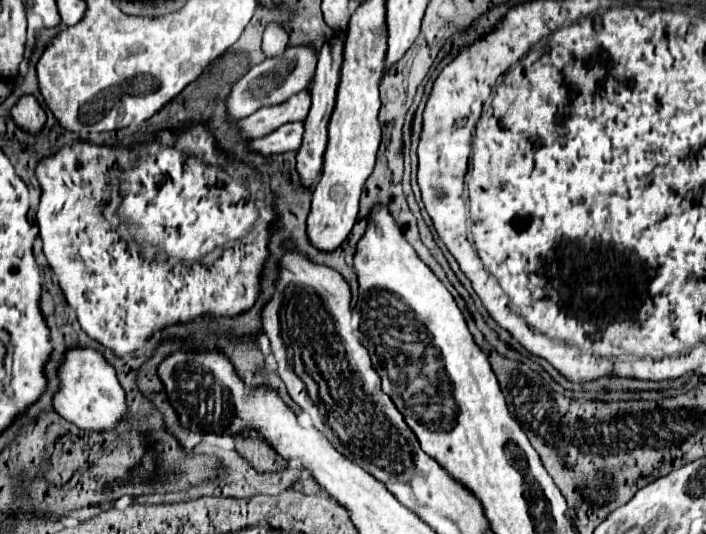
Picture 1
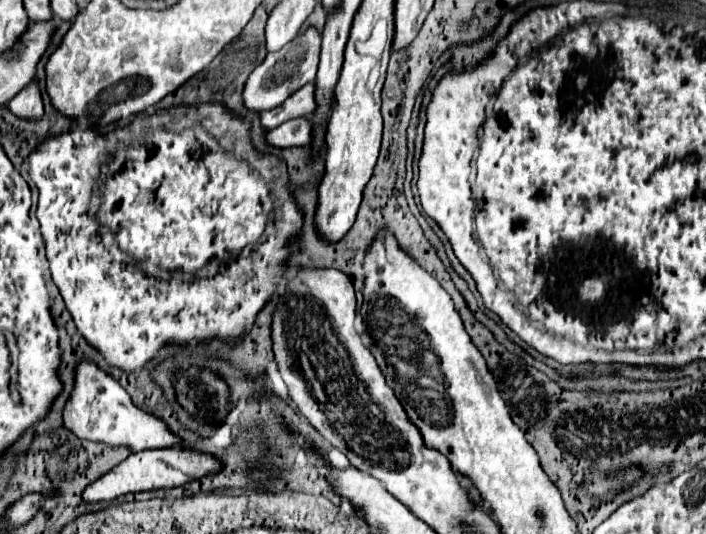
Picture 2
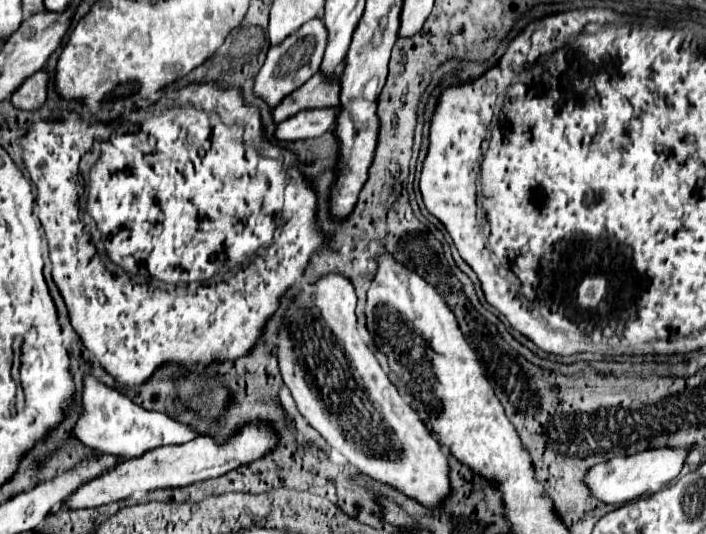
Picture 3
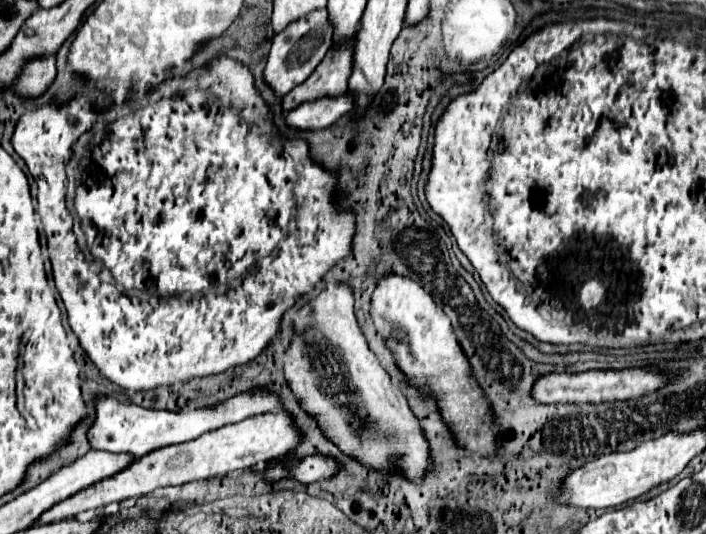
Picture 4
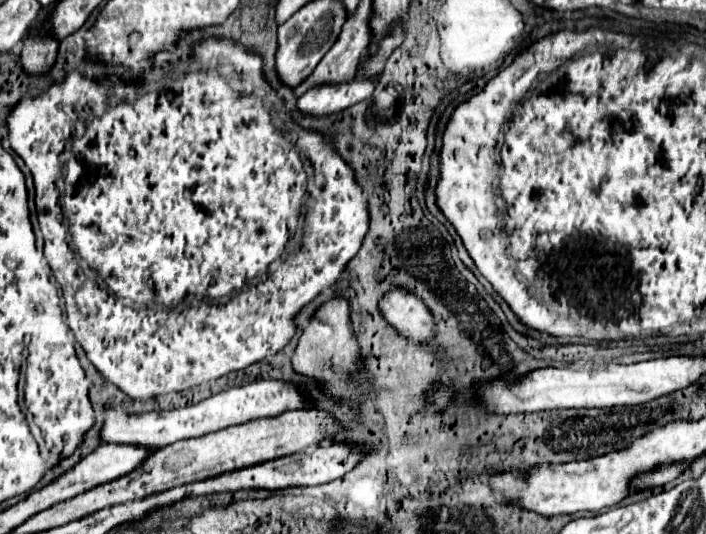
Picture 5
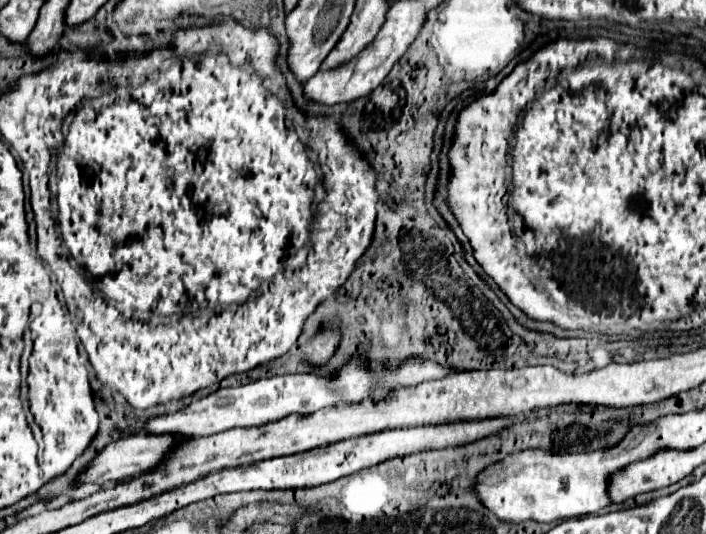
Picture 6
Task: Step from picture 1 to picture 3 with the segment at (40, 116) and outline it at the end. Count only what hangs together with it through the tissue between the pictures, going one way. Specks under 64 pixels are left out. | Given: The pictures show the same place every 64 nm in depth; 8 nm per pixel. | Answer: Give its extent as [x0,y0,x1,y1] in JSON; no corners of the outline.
[10,70,48,110]

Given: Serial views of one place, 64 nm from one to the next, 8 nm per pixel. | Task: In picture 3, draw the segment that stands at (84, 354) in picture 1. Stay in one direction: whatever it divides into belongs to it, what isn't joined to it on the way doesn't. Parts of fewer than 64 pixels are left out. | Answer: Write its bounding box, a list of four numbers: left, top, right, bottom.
[74,372,196,458]

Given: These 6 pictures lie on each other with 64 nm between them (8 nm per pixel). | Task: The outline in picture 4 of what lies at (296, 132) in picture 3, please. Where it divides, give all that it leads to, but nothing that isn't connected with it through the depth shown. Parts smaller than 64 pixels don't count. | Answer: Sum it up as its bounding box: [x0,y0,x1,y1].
[286,94,352,130]

